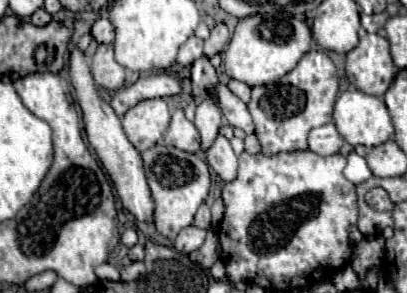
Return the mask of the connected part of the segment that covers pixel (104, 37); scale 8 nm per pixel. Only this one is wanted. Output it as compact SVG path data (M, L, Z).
M107 17L97 19L97 21L93 23L93 27L91 27L91 35L93 35L93 39L95 39L97 43L113 43L115 31L113 31L111 21L109 21Z

